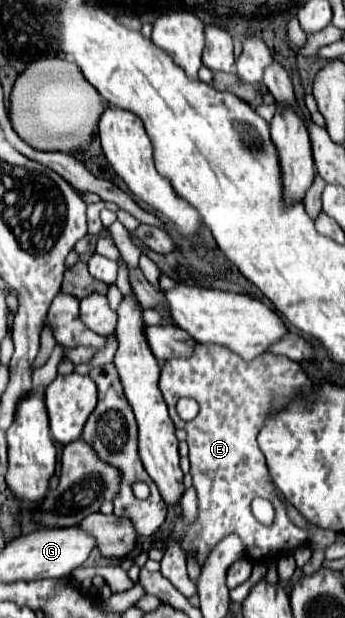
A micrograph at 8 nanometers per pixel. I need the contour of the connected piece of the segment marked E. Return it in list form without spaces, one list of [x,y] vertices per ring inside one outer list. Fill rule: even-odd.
[[[198,344],[192,358],[168,360],[164,364],[162,374],[160,374],[160,390],[162,390],[164,400],[168,404],[170,418],[174,420],[174,426],[184,428],[188,432],[190,464],[192,464],[190,474],[192,474],[194,488],[198,492],[198,502],[200,502],[196,524],[186,526],[184,522],[178,522],[176,528],[174,528],[172,538],[180,536],[184,540],[184,548],[194,546],[198,550],[198,554],[196,554],[198,564],[204,562],[204,556],[208,556],[210,548],[214,548],[228,532],[236,532],[244,540],[246,552],[252,558],[252,562],[266,562],[270,552],[276,552],[280,556],[282,552],[290,552],[290,550],[300,548],[302,544],[308,544],[308,540],[310,540],[308,532],[296,528],[290,522],[284,504],[278,500],[278,496],[274,492],[274,484],[272,484],[270,476],[266,476],[266,462],[264,462],[264,456],[262,456],[262,452],[258,448],[258,442],[256,442],[256,436],[258,436],[258,432],[260,432],[260,428],[266,420],[268,410],[280,410],[286,404],[286,400],[292,400],[302,390],[304,392],[312,390],[312,382],[304,374],[302,366],[298,362],[286,358],[286,356],[276,356],[276,354],[262,354],[256,360],[246,362],[246,360],[242,360],[240,356],[236,356],[232,350],[228,350],[224,346]],[[184,396],[190,396],[200,404],[198,416],[190,422],[184,422],[176,414],[176,406],[174,406]],[[254,496],[260,496],[260,498],[266,498],[266,500],[272,502],[272,506],[276,510],[276,518],[270,526],[262,526],[254,518],[254,514],[250,510],[250,502],[254,500]]]

